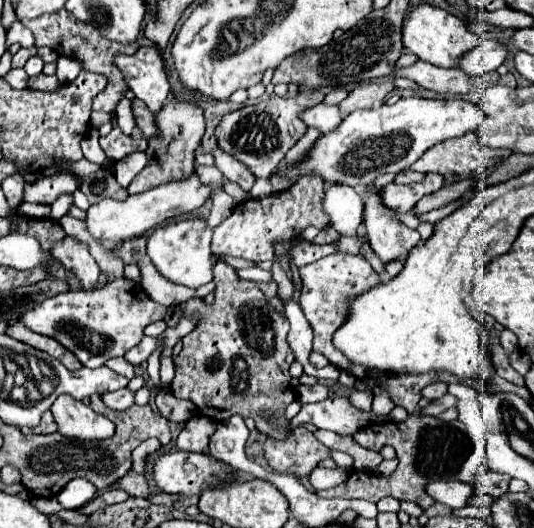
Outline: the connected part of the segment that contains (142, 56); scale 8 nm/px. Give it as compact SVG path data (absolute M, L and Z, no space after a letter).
M141 47L135 55L117 55L115 63L125 75L125 83L153 113L161 111L169 97L169 81L161 53L151 47Z

